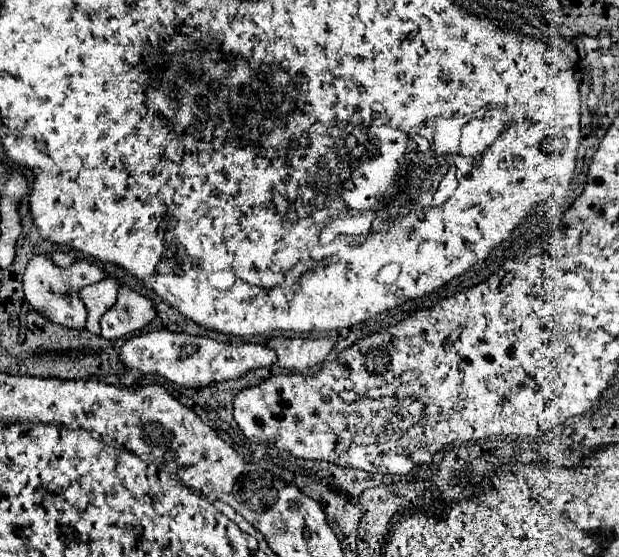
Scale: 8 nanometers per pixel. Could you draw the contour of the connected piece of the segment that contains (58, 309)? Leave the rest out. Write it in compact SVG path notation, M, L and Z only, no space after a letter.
M34 256L24 272L24 294L28 298L28 302L32 304L32 308L42 314L44 318L48 318L50 322L62 324L66 328L74 328L74 330L82 330L88 318L88 308L86 304L80 300L80 290L94 284L96 280L106 278L106 272L90 262L80 262L76 260L74 264L60 268L56 266L50 258L46 256Z

